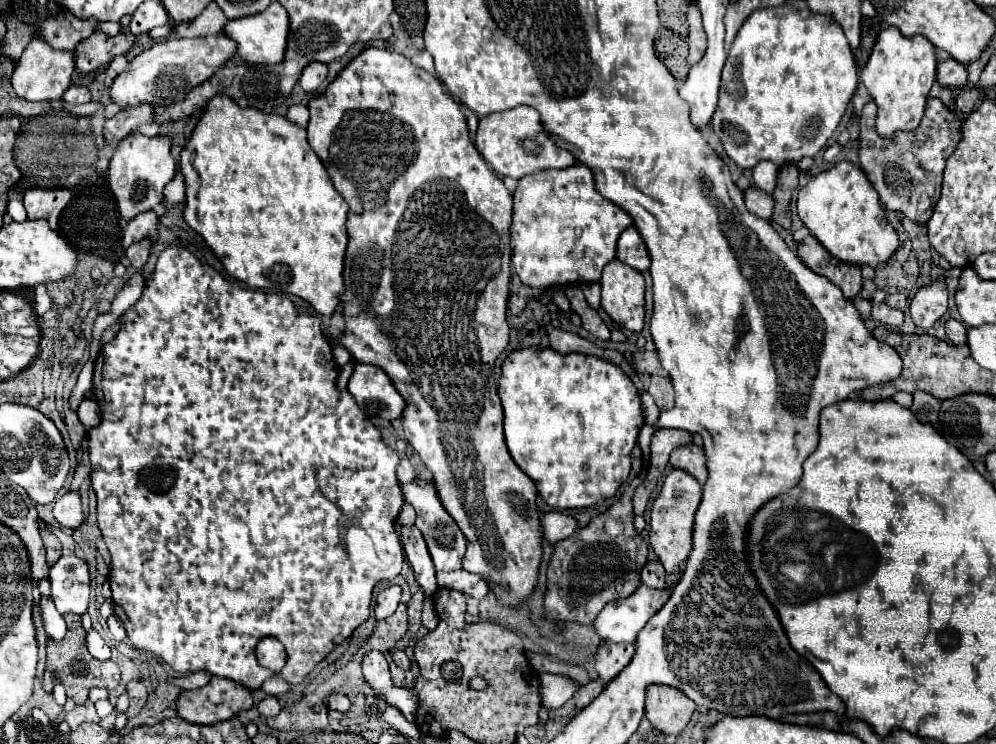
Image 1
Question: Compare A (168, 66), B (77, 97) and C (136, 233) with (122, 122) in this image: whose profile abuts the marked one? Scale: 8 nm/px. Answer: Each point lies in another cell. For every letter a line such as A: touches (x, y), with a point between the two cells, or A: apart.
A: touches (141, 104)
B: apart
C: apart

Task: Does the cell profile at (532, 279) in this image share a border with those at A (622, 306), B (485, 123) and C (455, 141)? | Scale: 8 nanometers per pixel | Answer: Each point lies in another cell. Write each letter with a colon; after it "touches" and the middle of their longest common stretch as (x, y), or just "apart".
A: touches (603, 267)
B: touches (547, 169)
C: touches (509, 234)

